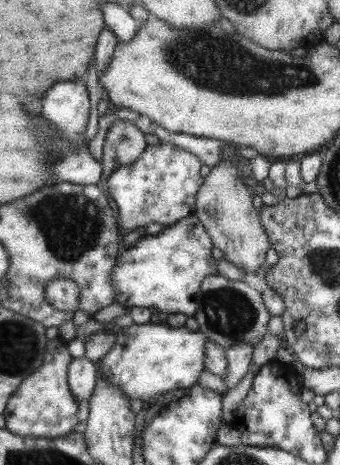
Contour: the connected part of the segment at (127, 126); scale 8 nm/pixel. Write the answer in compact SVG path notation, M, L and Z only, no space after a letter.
M115 119L105 136L102 146L103 172L107 176L117 168L135 162L147 144L143 132L132 122Z

